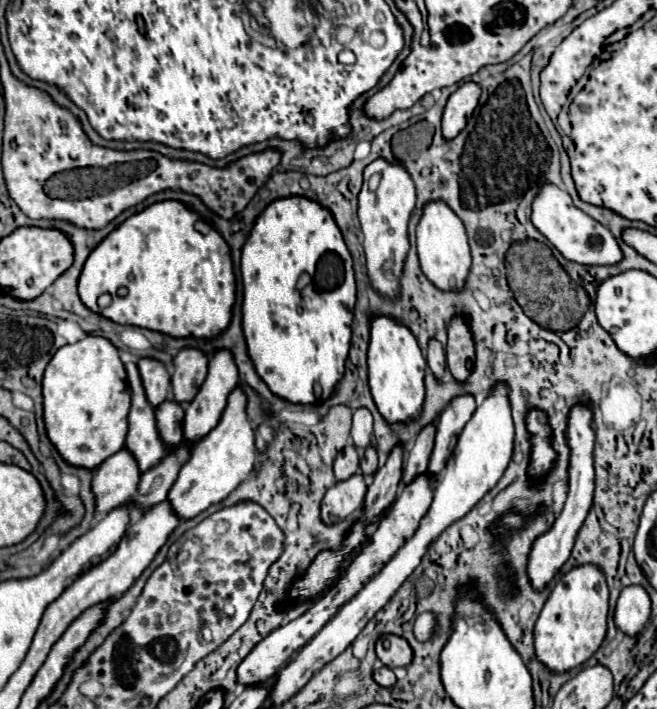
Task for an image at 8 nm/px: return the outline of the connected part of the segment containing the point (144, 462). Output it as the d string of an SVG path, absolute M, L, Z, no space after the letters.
M130 359L124 363L124 367L128 373L128 383L132 387L132 407L128 413L126 447L136 457L140 471L146 471L148 467L152 467L152 463L160 463L160 459L166 455L166 447L156 427L154 407L146 399L146 391L136 361Z

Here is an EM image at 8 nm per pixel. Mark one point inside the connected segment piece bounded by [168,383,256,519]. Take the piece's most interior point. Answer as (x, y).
(220, 461)

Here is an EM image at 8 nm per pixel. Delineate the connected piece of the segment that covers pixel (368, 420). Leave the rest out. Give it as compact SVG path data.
M358 407L352 415L352 441L358 449L366 449L372 441L372 413L366 407Z

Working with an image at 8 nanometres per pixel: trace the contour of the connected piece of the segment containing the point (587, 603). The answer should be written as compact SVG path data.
M574 567L552 589L534 625L534 649L538 661L552 673L566 673L588 661L606 635L608 587L598 567Z

